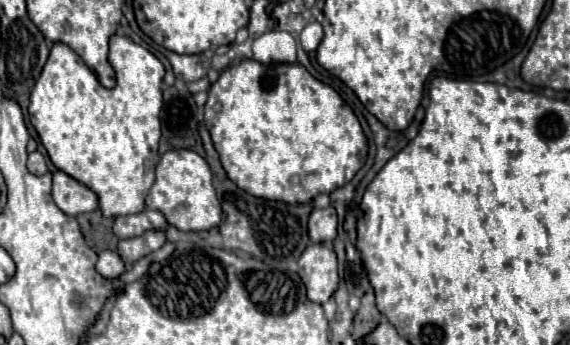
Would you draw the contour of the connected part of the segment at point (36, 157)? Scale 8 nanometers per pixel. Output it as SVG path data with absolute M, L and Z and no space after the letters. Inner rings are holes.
M32 152L32 154L28 154L28 170L30 170L32 174L36 174L36 176L48 172L48 168L46 168L46 160L44 160L44 156L42 156L40 152Z

